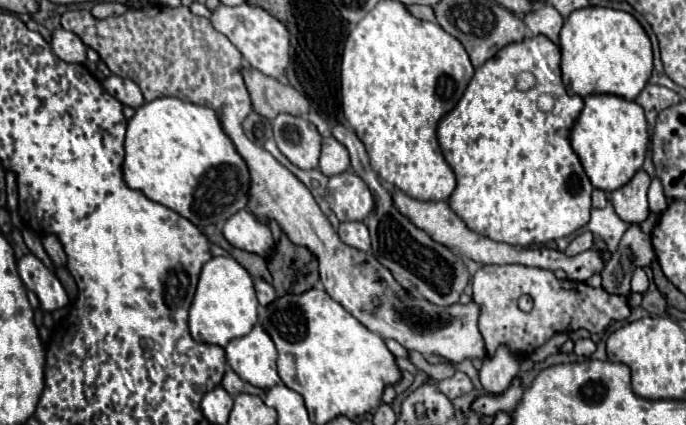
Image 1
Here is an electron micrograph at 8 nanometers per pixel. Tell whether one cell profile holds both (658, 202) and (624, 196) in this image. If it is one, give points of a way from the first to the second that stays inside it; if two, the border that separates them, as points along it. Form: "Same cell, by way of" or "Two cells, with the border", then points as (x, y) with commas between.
Two cells, with the border (650, 212), (648, 204), (648, 190), (652, 178)

